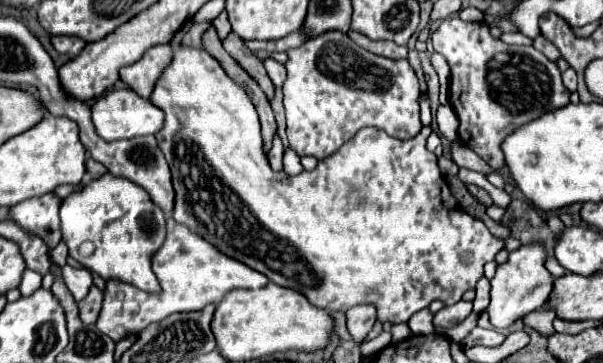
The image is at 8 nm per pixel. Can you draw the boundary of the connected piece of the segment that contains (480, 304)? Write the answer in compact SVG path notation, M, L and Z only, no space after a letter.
M483 276L481 282L477 282L477 296L475 296L475 302L473 302L473 312L475 314L481 314L487 306L489 306L489 280Z

